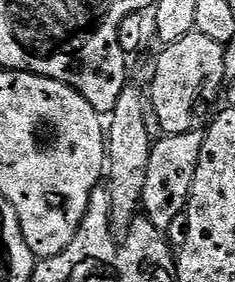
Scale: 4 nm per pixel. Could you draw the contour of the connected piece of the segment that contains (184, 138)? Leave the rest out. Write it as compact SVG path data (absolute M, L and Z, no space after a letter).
M194 131L165 135L154 140L151 163L147 163L147 183L143 186L141 209L155 228L169 231L177 220L182 220L189 204L191 183L195 179L195 167L199 163L199 151L204 138L204 132Z

